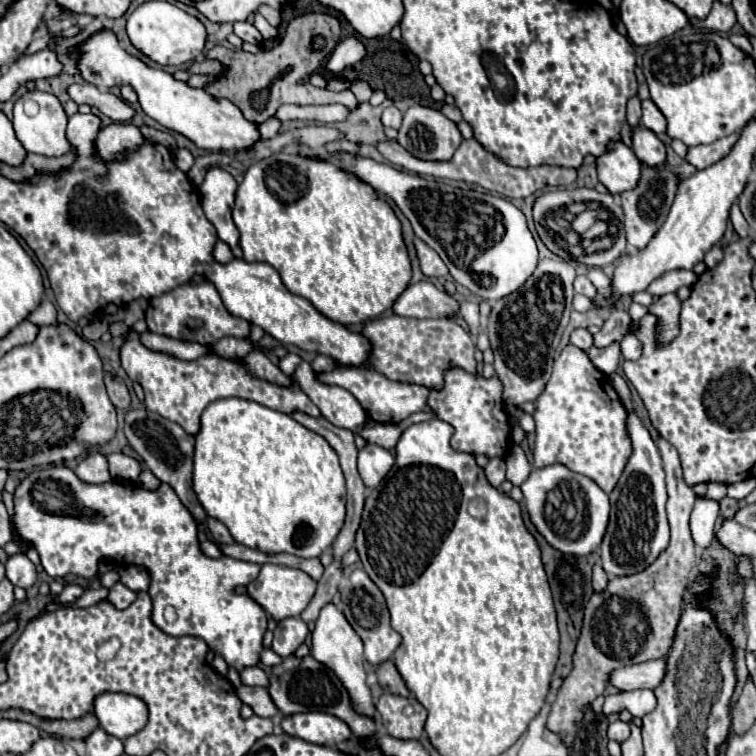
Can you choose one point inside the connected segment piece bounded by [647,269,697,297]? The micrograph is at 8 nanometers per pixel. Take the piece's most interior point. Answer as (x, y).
(671, 281)

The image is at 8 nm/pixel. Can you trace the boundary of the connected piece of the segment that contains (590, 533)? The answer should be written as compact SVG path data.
M555 463L533 469L529 479L521 485L521 491L531 523L553 549L577 557L585 557L597 551L609 521L609 497L595 481Z

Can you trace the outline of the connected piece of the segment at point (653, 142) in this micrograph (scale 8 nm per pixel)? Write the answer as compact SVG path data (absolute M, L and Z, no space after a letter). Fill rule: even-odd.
M645 127L633 129L633 151L639 157L641 163L649 167L659 167L667 163L667 151L665 145Z

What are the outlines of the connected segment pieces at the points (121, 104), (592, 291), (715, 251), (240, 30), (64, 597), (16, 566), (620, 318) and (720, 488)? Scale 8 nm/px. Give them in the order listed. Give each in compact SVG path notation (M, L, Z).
M89 83L71 85L69 95L75 103L87 103L91 107L97 107L101 113L105 113L115 123L129 123L135 115L135 109L129 103L125 103L121 97L113 95L111 91L89 85Z
M579 275L577 279L575 279L575 291L577 293L583 293L583 295L587 295L589 299L593 299L595 295L597 295L597 289L595 289L595 285L585 277L585 275Z
M715 245L715 247L711 247L709 251L707 251L707 255L705 255L705 265L711 269L711 267L715 267L719 261L723 259L723 249L719 247L719 245Z
M243 21L243 23L235 23L233 29L235 29L235 35L241 37L245 43L257 43L257 45L259 45L259 43L263 41L261 33L259 33L251 23L247 23L247 21Z
M67 585L67 587L63 589L63 593L57 597L57 601L63 603L63 605L67 605L67 603L73 603L75 599L79 599L81 595L83 595L83 589L81 589L81 587L77 587L77 585Z
M15 553L7 559L5 563L7 567L7 579L23 589L29 589L35 581L37 581L37 573L35 573L35 565L27 559L25 553Z
M617 305L609 307L609 317L603 323L601 331L593 335L593 345L595 347L607 347L613 341L621 341L623 335L627 333L627 325L631 323L631 317L627 311L617 309Z
M712 483L712 485L707 485L707 493L701 499L715 499L715 501L719 501L721 497L725 497L725 493L727 493L727 485L723 483Z

